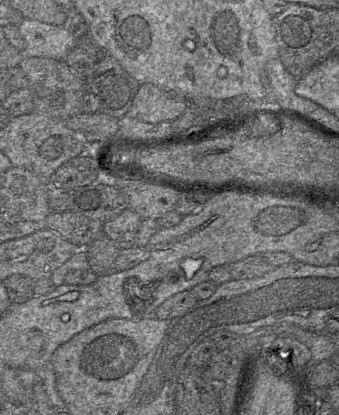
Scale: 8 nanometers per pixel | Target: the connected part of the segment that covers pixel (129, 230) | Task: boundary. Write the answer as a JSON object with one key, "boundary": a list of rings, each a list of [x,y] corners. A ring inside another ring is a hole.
{"boundary":[[[128,208],[113,220],[103,223],[103,233],[116,245],[118,250],[135,246],[135,237],[142,218]]]}

